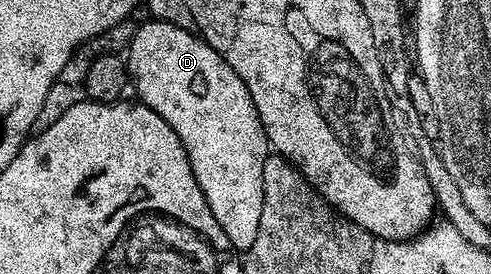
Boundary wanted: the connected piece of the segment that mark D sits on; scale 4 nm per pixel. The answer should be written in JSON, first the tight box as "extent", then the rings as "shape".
{"extent":[125,19,269,254],"shape":[[[144,19],[133,34],[132,42],[125,51],[130,83],[133,85],[138,99],[149,110],[153,110],[181,138],[181,146],[185,146],[185,154],[191,163],[193,174],[197,178],[197,186],[205,194],[205,202],[209,202],[209,210],[213,210],[213,218],[225,230],[225,238],[229,238],[231,247],[236,253],[246,254],[257,238],[257,230],[261,226],[262,171],[269,155],[267,135],[261,126],[261,118],[257,114],[257,106],[253,106],[253,98],[249,98],[249,90],[241,78],[203,41],[202,36],[194,31],[186,32],[169,22]]]}

